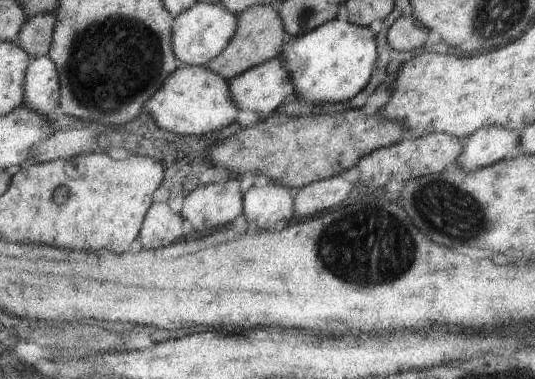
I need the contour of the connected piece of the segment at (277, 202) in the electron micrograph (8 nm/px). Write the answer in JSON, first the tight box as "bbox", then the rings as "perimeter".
{"bbox":[243,182,293,229],"perimeter":[[[269,182],[263,187],[251,186],[244,196],[243,217],[250,228],[272,229],[274,223],[293,216],[293,197],[290,188],[281,183]]]}

